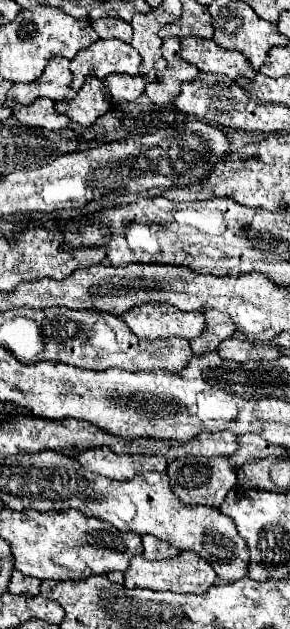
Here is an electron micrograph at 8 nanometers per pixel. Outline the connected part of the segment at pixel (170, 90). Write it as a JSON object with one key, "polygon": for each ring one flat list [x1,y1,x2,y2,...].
{"polygon":[[167,38,163,40,161,46,163,58,167,60,165,72,157,78,157,82,151,82,145,88,145,94,155,102,155,104,165,104,173,102,173,98,181,92,181,84,195,80,199,70,197,66,191,66,185,62,179,54,179,38]]}

